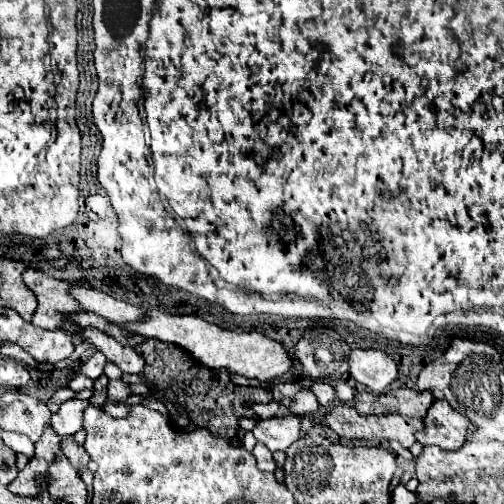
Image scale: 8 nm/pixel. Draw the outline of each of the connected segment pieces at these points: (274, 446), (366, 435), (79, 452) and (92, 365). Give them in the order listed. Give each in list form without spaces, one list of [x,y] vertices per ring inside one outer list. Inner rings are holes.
[[[272,417],[256,423],[252,429],[258,443],[266,445],[270,451],[284,451],[300,437],[300,417]]]
[[[336,405],[320,419],[340,437],[348,439],[388,439],[398,441],[402,447],[410,447],[414,431],[422,429],[422,421],[404,417],[398,413],[384,415],[358,415],[352,405]]]
[[[62,437],[61,451],[68,457],[70,462],[80,471],[82,480],[88,490],[89,496],[93,491],[93,473],[88,469],[88,463],[92,461],[92,457],[88,455],[83,445],[75,443],[71,437]]]
[[[94,353],[84,365],[80,365],[78,373],[86,375],[86,377],[90,377],[90,379],[98,379],[98,377],[102,375],[102,369],[104,369],[104,363],[106,363],[106,361],[108,361],[108,359],[104,357],[104,353]]]

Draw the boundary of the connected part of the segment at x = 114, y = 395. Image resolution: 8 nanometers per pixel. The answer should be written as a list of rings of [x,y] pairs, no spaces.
[[[112,379],[110,383],[108,383],[108,401],[120,401],[120,403],[124,403],[124,401],[128,401],[130,399],[130,385],[128,383],[124,383],[122,379]]]

